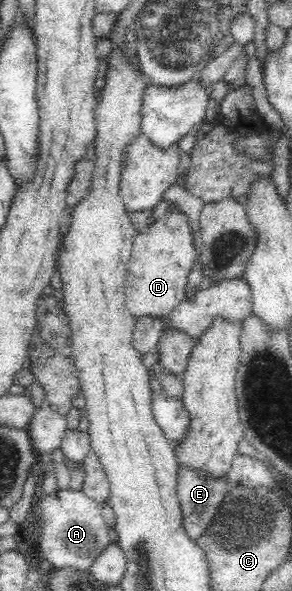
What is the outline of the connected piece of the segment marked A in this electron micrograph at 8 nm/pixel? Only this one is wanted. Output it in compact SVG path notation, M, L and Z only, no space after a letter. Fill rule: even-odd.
M58 488L51 494L43 494L40 502L43 514L42 538L36 549L36 557L49 561L53 567L69 566L87 570L95 558L110 542L108 526L102 516L102 508L82 490Z

